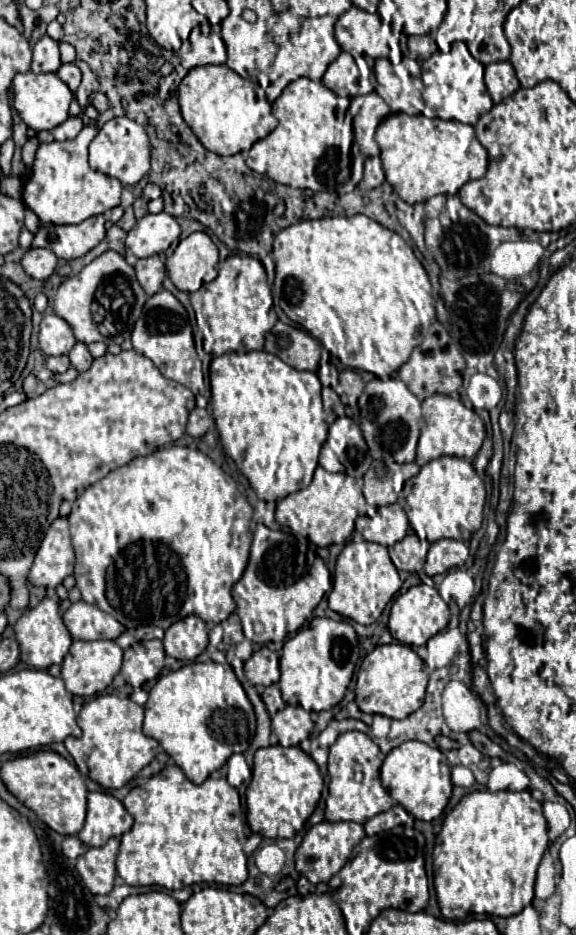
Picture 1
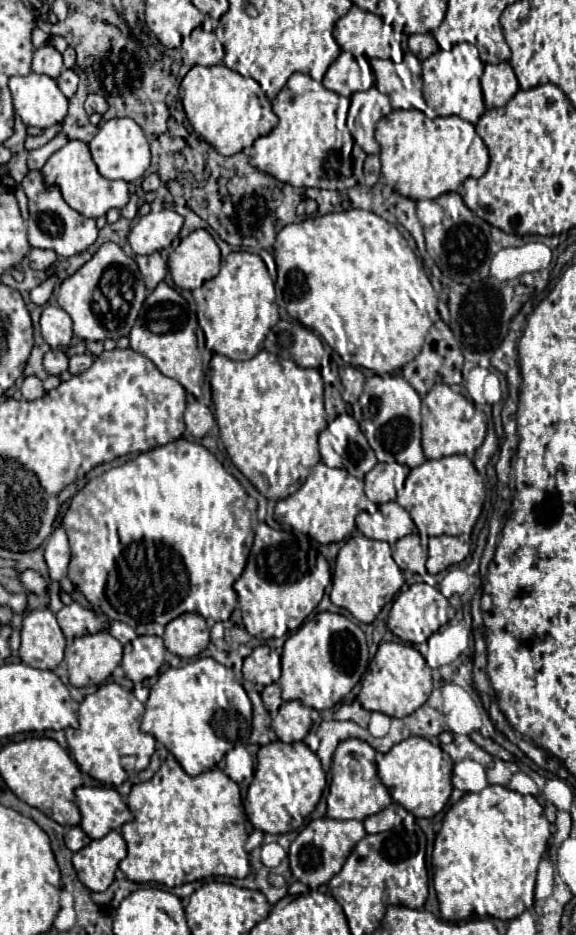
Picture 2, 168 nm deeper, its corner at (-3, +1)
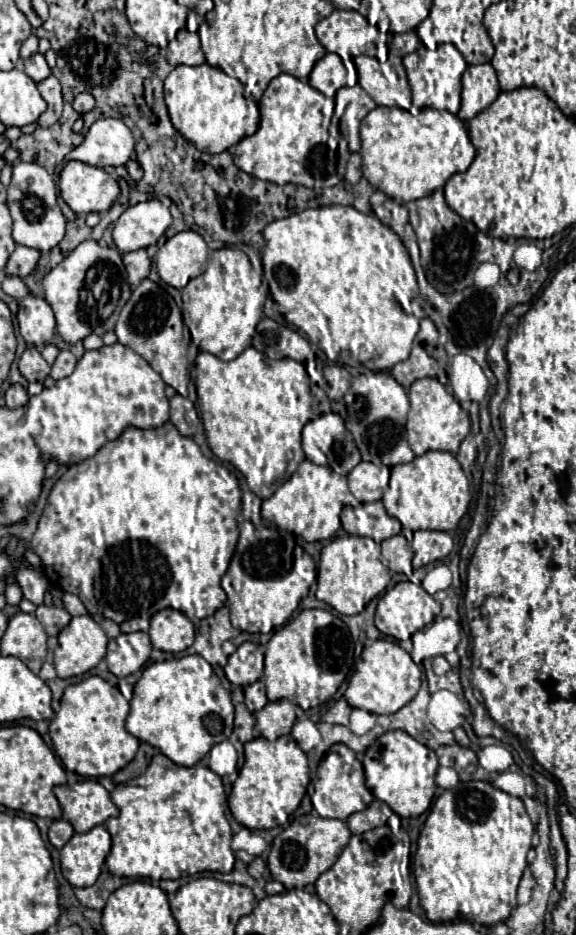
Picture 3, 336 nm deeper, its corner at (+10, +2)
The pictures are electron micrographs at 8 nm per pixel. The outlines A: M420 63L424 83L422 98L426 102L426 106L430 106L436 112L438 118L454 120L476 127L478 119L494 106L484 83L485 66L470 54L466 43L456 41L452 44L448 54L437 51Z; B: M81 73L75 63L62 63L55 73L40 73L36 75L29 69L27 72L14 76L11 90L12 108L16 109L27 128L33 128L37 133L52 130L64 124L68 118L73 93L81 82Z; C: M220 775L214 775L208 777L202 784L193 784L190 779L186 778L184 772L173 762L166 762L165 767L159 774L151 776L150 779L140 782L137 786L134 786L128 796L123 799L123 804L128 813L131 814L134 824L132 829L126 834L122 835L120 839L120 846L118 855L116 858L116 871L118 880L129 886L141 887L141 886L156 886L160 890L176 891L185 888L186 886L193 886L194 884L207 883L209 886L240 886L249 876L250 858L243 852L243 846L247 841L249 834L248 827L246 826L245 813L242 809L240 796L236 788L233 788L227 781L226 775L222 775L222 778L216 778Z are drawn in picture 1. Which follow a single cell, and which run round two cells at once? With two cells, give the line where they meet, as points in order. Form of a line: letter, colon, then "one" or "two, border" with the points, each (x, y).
A: one
B: two, border (55, 72), (65, 83), (72, 93)
C: one

